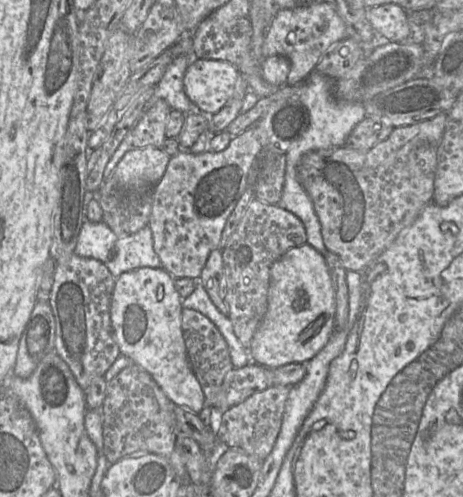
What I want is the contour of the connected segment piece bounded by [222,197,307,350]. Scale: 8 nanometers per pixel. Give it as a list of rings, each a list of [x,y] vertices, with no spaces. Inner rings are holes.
[[[254,197],[222,250],[228,317],[236,337],[247,350],[267,310],[271,265],[289,249],[305,243],[306,229],[299,217]]]

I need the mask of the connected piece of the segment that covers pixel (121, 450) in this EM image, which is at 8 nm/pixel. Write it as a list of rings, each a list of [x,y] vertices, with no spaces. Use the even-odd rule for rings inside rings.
[[[132,363],[107,383],[106,397],[101,407],[103,427],[103,454],[110,464],[124,457],[143,454],[163,456],[176,475],[181,478],[187,472],[180,449],[177,446],[176,406],[155,382],[152,376],[138,364]]]

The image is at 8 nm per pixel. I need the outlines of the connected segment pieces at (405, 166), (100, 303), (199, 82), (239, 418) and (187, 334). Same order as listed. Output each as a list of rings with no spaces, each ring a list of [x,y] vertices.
[[[441,113],[413,125],[394,128],[387,139],[368,151],[344,145],[309,151],[302,156],[297,167],[298,181],[312,200],[326,249],[339,257],[346,271],[363,273],[432,202],[437,153],[447,117],[446,113]]]
[[[73,253],[56,261],[49,299],[56,323],[55,351],[67,363],[83,390],[95,379],[104,377],[121,354],[110,320],[115,281],[107,266],[97,259]]]
[[[193,58],[183,85],[188,98],[207,116],[218,112],[232,98],[239,70],[227,61]]]
[[[274,385],[252,394],[243,402],[224,411],[216,434],[219,443],[230,448],[241,448],[259,460],[264,460],[271,452],[281,429],[291,387],[293,386]]]
[[[182,309],[181,328],[189,362],[205,396],[205,406],[216,406],[223,380],[233,368],[227,343],[216,325],[194,309]]]

